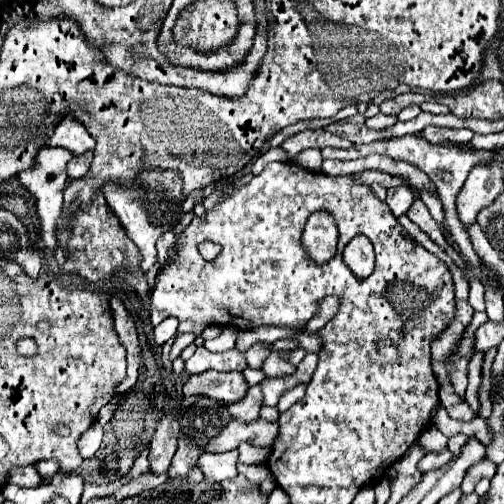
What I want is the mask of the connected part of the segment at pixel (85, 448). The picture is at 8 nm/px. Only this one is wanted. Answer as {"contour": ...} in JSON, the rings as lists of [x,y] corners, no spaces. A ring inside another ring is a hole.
{"contour":[[[94,422],[78,440],[78,450],[82,454],[82,458],[92,458],[102,442],[102,426],[100,422]]]}

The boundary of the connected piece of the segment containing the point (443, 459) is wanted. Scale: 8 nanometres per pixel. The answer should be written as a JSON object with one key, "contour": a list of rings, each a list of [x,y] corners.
{"contour":[[[444,448],[442,452],[430,452],[420,460],[418,470],[420,472],[428,472],[428,470],[434,470],[434,468],[440,468],[440,466],[444,466],[448,462],[448,458],[450,458],[450,450],[448,448]]]}

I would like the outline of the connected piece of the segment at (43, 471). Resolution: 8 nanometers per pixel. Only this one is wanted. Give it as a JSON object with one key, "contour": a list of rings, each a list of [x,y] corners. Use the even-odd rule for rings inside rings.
{"contour":[[[42,460],[42,462],[36,464],[36,470],[40,472],[40,476],[42,476],[46,482],[52,480],[52,476],[54,476],[54,472],[58,472],[58,468],[60,468],[60,466],[58,466],[54,460]]]}

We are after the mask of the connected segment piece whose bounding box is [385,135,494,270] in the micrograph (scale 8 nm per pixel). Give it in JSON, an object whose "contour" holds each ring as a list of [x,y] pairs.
{"contour":[[[404,136],[402,138],[391,139],[386,142],[386,153],[392,159],[406,160],[414,166],[418,166],[422,172],[426,172],[430,176],[430,180],[436,184],[438,188],[438,196],[442,200],[444,206],[444,216],[446,216],[446,224],[450,228],[450,240],[454,242],[454,246],[458,248],[458,252],[462,254],[462,258],[466,260],[466,264],[472,270],[478,270],[480,258],[474,254],[472,244],[468,240],[468,236],[464,234],[466,230],[462,228],[458,216],[456,216],[456,208],[454,208],[454,198],[458,194],[458,190],[462,188],[464,180],[468,178],[470,170],[474,168],[474,164],[490,164],[494,160],[494,154],[490,150],[476,150],[476,152],[464,152],[464,150],[456,150],[456,148],[444,148],[444,146],[434,146],[430,142],[426,142],[424,138],[412,138],[412,136]]]}

